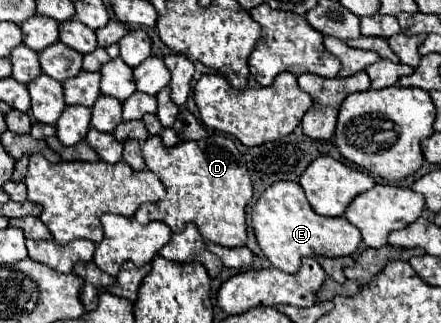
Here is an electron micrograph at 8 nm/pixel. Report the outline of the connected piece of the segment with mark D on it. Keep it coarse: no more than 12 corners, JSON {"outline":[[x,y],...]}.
{"outline":[[231,137],[143,143],[167,197],[139,223],[245,245],[253,185]]}

